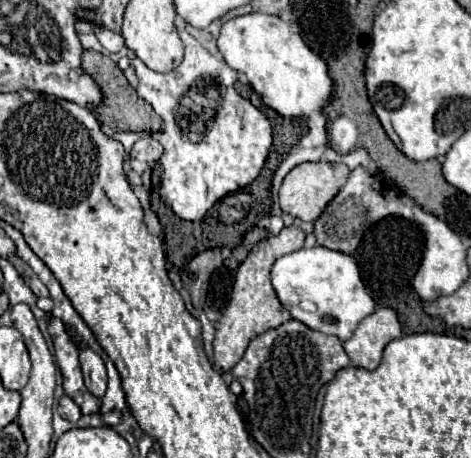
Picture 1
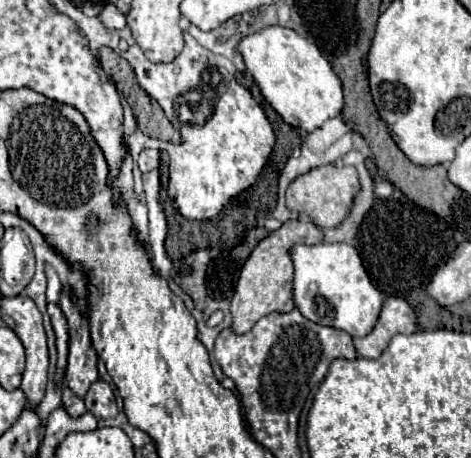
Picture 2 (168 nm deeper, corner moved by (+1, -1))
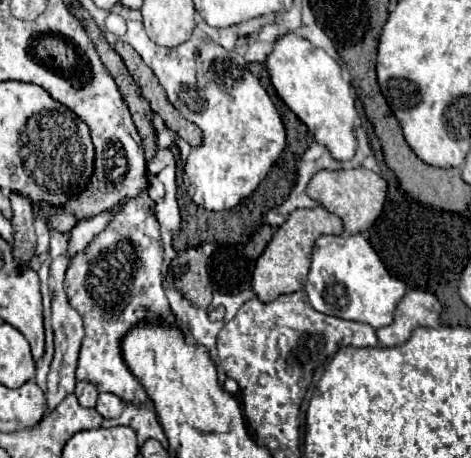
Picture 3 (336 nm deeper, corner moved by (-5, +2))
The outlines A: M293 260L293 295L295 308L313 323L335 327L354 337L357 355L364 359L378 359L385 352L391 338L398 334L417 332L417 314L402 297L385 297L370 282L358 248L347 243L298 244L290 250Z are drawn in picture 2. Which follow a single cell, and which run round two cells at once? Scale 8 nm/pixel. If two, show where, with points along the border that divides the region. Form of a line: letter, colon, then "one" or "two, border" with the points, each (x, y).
A: two, border (385, 297), (373, 328), (362, 336), (354, 337)

